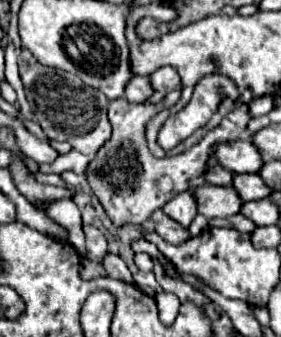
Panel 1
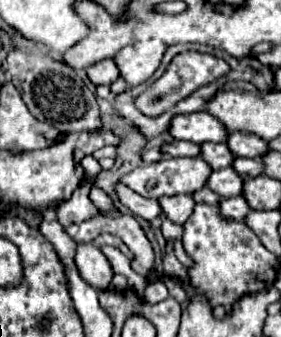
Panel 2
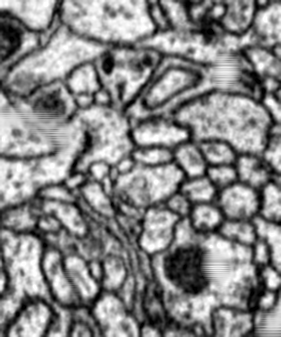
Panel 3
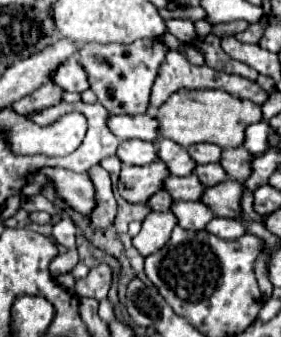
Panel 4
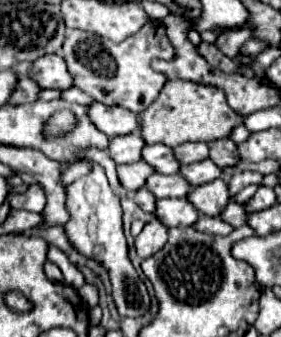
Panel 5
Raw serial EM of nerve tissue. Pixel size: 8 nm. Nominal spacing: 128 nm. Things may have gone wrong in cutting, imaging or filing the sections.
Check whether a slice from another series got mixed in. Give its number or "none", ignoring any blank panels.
none

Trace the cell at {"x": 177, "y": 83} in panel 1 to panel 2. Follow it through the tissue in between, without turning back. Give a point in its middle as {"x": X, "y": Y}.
{"x": 136, "y": 63}

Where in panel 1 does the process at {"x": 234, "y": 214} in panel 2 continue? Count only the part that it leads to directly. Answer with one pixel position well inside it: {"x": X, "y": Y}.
{"x": 265, "y": 237}

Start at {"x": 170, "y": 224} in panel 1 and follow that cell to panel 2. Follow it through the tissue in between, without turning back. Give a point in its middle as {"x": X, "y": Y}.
{"x": 148, "y": 208}

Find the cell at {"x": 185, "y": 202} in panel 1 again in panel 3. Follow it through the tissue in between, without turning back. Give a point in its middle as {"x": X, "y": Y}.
{"x": 158, "y": 233}

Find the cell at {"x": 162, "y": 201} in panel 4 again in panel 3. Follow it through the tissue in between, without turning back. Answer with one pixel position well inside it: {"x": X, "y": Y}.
{"x": 179, "y": 203}

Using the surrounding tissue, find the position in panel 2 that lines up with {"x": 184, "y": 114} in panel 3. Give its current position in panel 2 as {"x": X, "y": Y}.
{"x": 193, "y": 105}

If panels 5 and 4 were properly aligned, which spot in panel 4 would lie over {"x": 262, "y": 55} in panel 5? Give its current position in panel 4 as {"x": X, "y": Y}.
{"x": 262, "y": 55}

